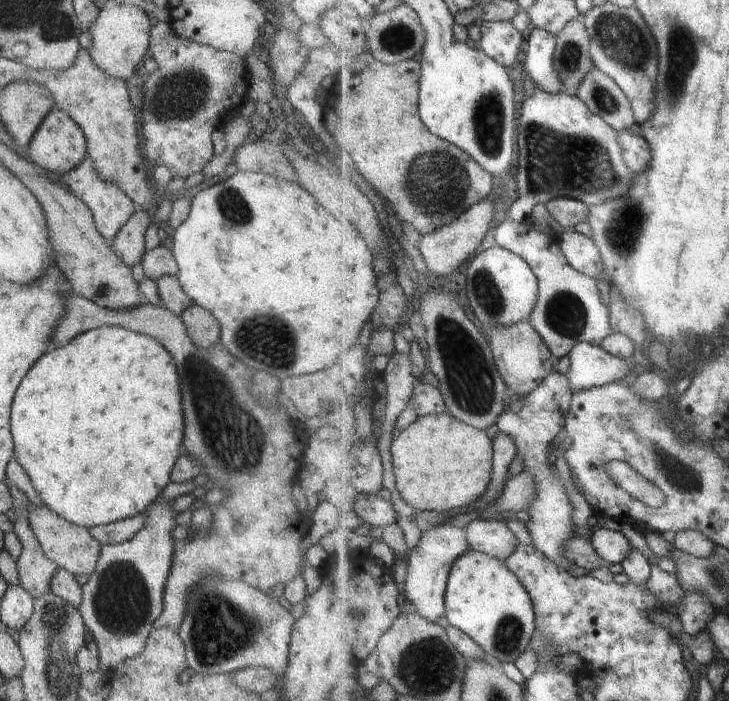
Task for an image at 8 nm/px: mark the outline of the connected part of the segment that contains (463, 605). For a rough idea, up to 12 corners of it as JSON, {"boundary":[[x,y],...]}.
{"boundary":[[471,549],[449,582],[449,622],[497,663],[537,640],[530,592]]}

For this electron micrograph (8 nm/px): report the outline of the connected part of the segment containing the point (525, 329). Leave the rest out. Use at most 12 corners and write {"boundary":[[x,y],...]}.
{"boundary":[[530,320],[490,336],[507,384],[522,401],[559,359]]}

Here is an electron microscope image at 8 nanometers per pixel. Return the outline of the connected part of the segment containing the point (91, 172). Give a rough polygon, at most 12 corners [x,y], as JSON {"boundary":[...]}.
{"boundary":[[87,156],[62,175],[112,242],[135,212],[133,201],[100,178]]}

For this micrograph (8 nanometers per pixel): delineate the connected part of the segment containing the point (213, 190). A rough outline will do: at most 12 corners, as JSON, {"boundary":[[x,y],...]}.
{"boundary":[[236,172],[171,252],[222,347],[339,367],[375,255],[298,183]]}

